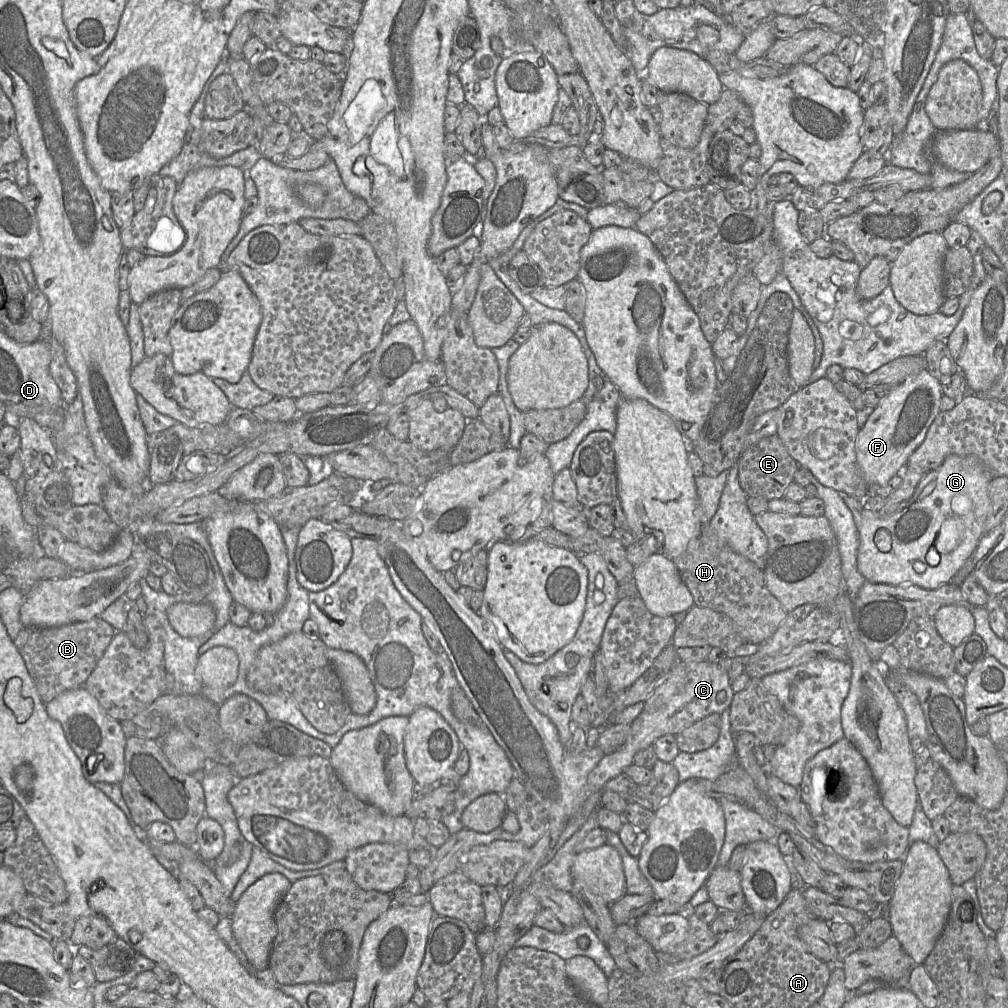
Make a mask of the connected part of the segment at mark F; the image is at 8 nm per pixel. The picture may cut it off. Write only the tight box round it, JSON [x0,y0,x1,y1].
[855,369,942,493]

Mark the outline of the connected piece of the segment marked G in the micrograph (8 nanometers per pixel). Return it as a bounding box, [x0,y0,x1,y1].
[840,455,992,589]

